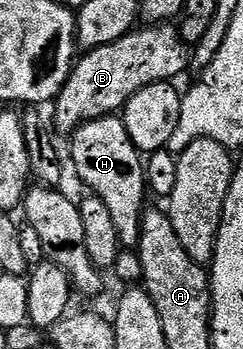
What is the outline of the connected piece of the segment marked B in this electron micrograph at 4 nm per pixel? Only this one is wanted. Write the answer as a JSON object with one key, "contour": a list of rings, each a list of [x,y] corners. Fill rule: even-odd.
{"contour":[[[175,25],[134,28],[129,34],[122,36],[122,40],[114,40],[114,44],[87,51],[73,65],[70,76],[54,103],[55,129],[68,136],[91,118],[115,115],[123,111],[134,92],[155,82],[172,82],[184,69],[187,71],[189,66],[189,47],[181,40],[180,31]]]}

